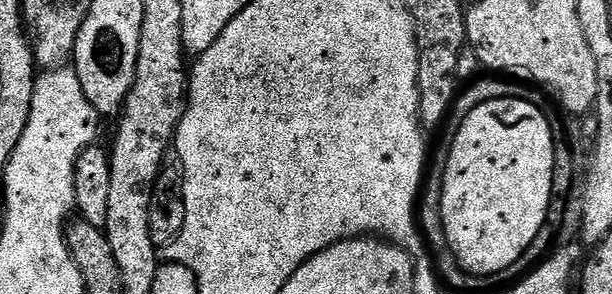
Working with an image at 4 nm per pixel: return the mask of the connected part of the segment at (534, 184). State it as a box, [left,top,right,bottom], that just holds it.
[442,97,554,277]

